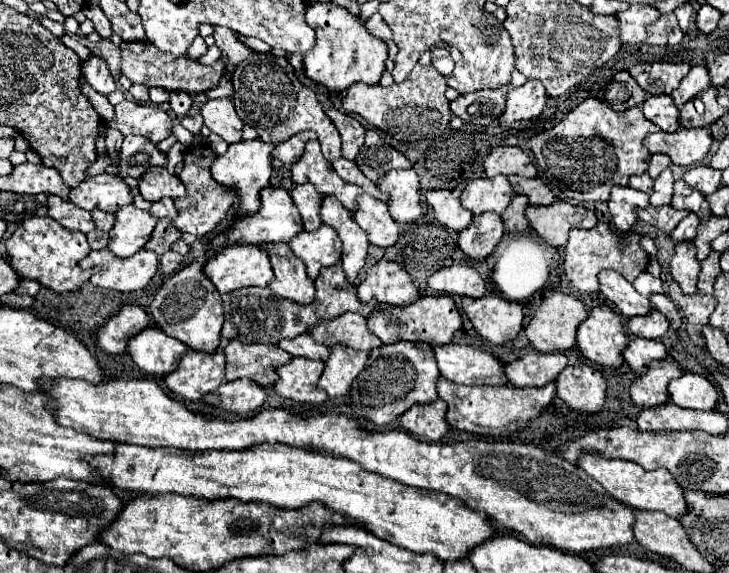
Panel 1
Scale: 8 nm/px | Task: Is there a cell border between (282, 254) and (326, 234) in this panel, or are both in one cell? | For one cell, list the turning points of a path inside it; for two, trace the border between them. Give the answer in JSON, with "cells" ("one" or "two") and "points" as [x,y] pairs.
{"cells":"two","points":[[288,243],[288,245],[291,247],[291,250],[293,250],[293,252],[304,262],[309,278],[312,278],[314,281]]}

